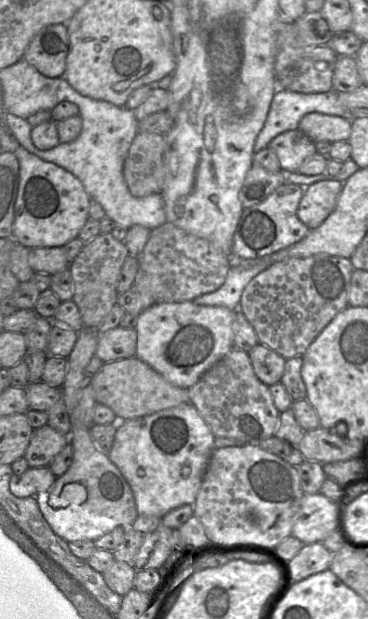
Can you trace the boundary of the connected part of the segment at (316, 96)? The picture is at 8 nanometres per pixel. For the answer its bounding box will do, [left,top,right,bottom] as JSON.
[254,89,352,153]

